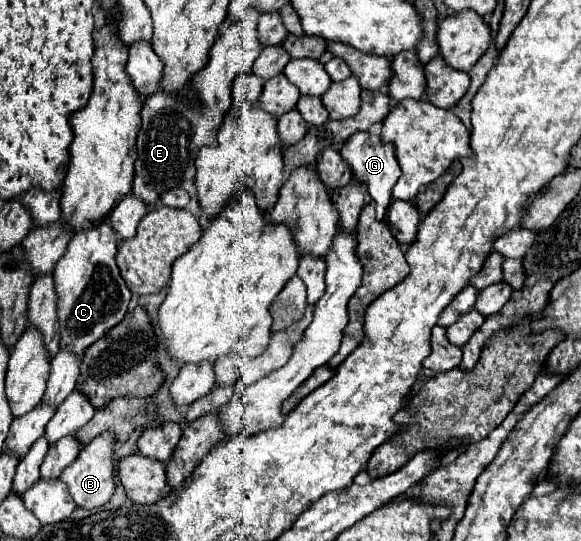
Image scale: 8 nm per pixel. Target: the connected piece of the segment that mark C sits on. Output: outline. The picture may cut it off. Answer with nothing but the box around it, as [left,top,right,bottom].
[53,222,131,356]

